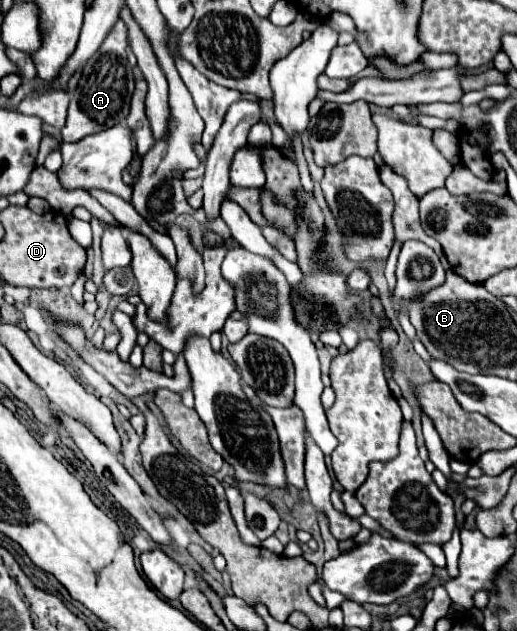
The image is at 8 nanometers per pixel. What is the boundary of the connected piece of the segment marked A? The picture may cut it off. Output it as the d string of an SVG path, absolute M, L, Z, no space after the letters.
M119 19L107 34L105 42L99 46L99 50L89 58L89 62L83 68L83 76L77 84L77 90L71 96L67 124L61 130L63 142L79 142L89 134L107 130L127 118L133 94L133 74L125 50L127 50L125 24Z

